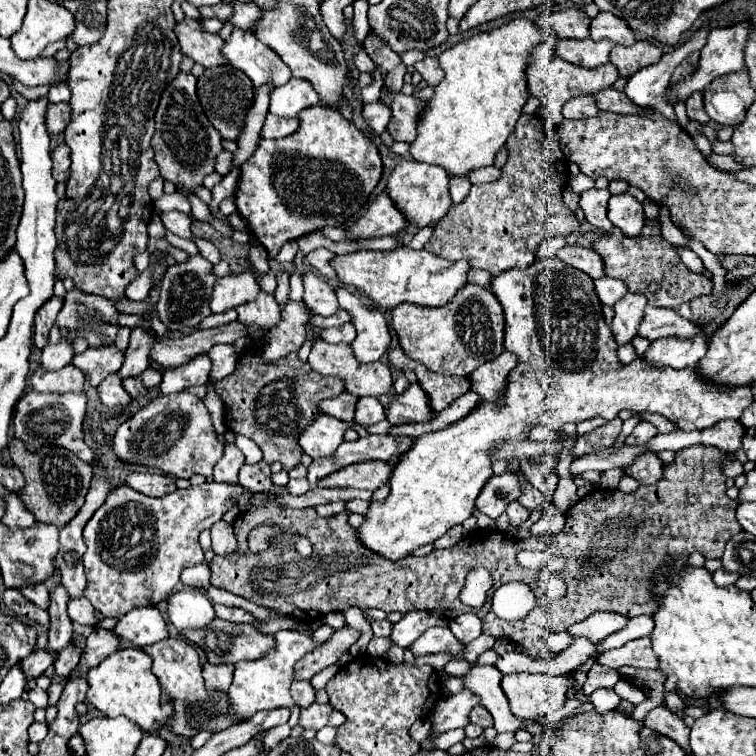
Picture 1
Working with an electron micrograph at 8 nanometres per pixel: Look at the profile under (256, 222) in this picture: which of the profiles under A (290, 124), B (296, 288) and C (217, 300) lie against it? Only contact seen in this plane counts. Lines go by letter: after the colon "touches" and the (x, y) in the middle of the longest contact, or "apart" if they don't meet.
A: touches (286, 135)
B: apart
C: apart

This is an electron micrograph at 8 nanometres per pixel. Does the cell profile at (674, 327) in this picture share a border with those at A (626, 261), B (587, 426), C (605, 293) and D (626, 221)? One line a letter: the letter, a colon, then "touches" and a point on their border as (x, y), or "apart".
A: touches (660, 307)
B: apart
C: apart
D: apart

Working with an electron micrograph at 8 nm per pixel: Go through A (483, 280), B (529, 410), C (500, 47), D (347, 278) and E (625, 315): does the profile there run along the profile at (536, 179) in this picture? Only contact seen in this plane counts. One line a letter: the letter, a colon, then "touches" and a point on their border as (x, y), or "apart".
A: touches (484, 270)
B: touches (515, 267)
C: touches (512, 129)
D: touches (447, 258)
E: apart

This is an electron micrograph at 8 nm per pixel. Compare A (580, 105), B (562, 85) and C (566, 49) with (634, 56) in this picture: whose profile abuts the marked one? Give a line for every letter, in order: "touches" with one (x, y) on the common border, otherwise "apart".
A: apart
B: touches (615, 67)
C: touches (609, 52)

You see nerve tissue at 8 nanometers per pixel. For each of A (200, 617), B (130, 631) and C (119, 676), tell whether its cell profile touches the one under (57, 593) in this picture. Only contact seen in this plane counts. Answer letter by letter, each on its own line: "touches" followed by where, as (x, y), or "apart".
A: apart
B: apart
C: apart

